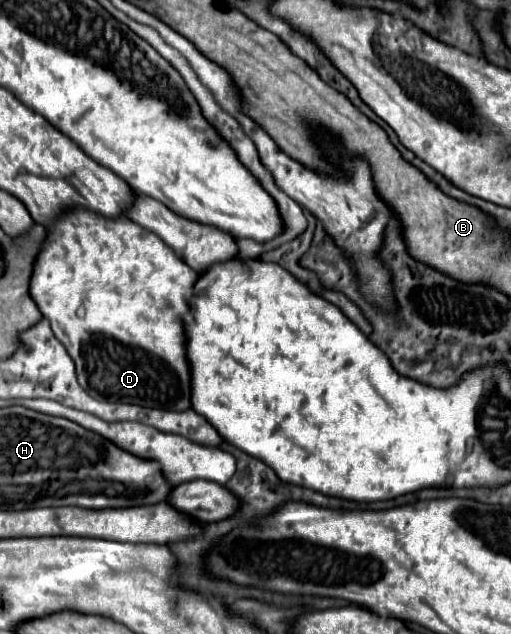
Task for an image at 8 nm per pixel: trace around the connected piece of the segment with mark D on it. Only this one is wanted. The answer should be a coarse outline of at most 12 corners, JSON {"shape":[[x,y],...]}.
{"shape":[[71,214],[31,298],[101,402],[191,410],[199,274]]}

